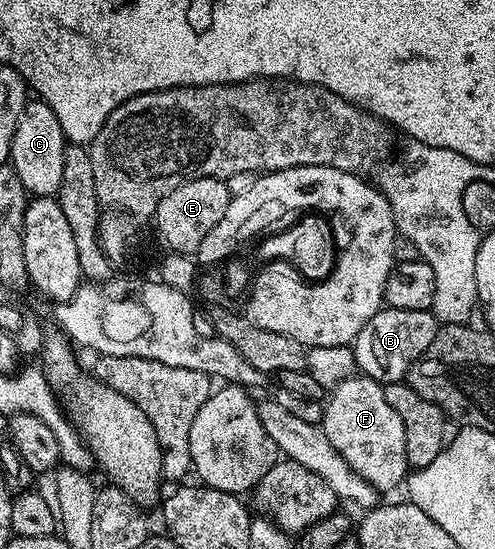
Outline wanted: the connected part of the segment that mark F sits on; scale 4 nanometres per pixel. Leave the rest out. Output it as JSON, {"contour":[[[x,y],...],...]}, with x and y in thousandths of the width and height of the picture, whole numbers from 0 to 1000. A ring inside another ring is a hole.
{"contour":[[[717,681],[687,696],[665,716],[663,727],[655,736],[651,752],[651,770],[646,774],[651,789],[679,812],[687,834],[735,871],[735,878],[762,889],[766,898],[780,900],[796,887],[810,883],[824,865],[824,847],[820,842],[820,821],[816,820],[816,769],[808,769],[808,754],[784,740],[784,725],[776,725],[776,705],[749,685]]]}

